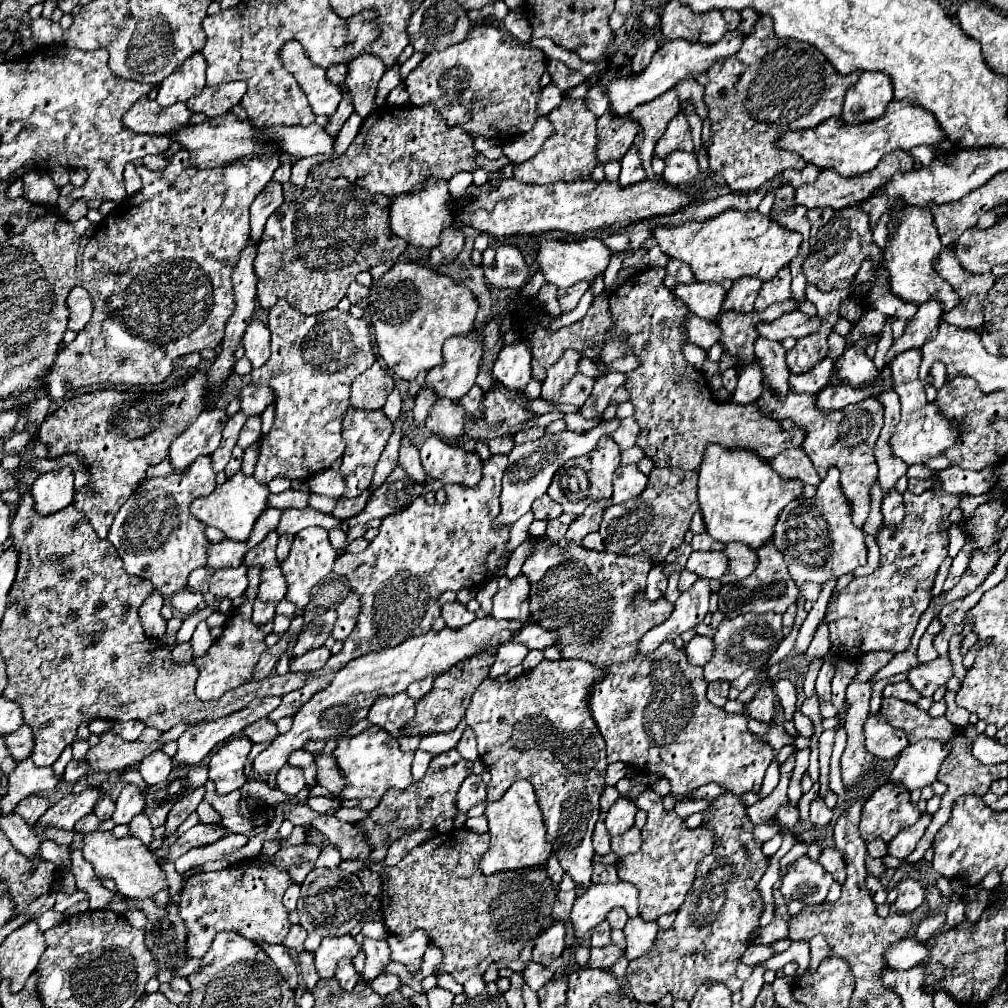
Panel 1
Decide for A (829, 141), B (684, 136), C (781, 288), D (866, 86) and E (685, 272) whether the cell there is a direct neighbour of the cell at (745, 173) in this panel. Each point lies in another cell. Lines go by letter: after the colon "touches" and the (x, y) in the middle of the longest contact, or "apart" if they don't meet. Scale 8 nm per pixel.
A: touches (799, 130)
B: apart
C: apart
D: touches (844, 96)
E: apart

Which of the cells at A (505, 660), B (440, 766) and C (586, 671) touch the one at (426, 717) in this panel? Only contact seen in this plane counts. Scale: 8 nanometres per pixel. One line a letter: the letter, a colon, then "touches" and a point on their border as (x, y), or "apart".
A: touches (492, 663)
B: apart
C: touches (471, 697)

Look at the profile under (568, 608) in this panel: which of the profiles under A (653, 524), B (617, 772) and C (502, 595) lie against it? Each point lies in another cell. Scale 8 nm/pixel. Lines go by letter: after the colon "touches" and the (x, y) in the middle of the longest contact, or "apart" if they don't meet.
A: touches (630, 555)
B: touches (620, 762)
C: touches (528, 594)

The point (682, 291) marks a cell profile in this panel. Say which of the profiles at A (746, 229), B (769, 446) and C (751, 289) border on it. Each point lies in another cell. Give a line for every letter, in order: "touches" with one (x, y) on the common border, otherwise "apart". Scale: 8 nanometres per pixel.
A: touches (708, 282)
B: touches (681, 301)
C: touches (723, 300)

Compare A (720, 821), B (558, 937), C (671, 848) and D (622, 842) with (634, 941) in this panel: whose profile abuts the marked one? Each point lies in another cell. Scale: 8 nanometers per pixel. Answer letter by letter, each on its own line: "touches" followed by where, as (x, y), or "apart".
A: touches (649, 950)
B: apart
C: touches (645, 918)
D: apart

